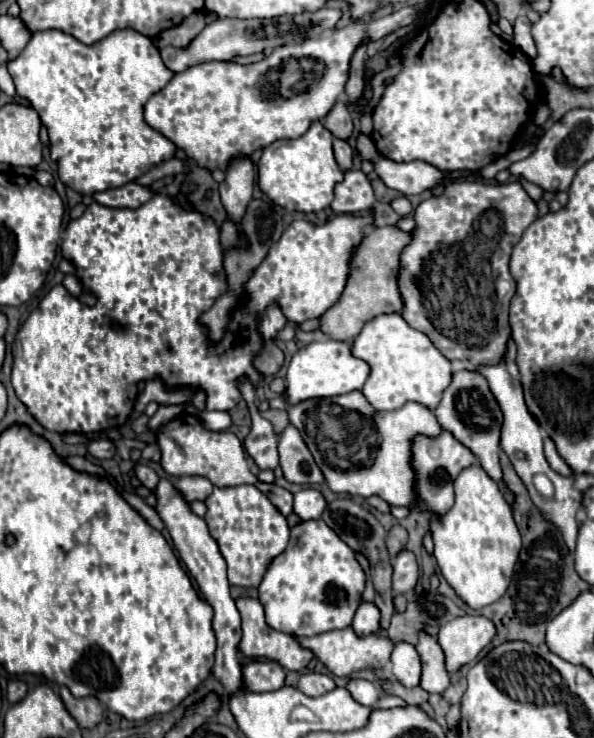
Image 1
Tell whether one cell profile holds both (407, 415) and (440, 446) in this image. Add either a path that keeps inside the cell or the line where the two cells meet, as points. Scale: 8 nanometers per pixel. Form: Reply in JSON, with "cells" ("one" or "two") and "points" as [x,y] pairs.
{"cells":"two","points":[[418,504],[416,473],[412,462],[413,441],[419,435],[430,438],[438,437],[441,431],[444,430]]}

